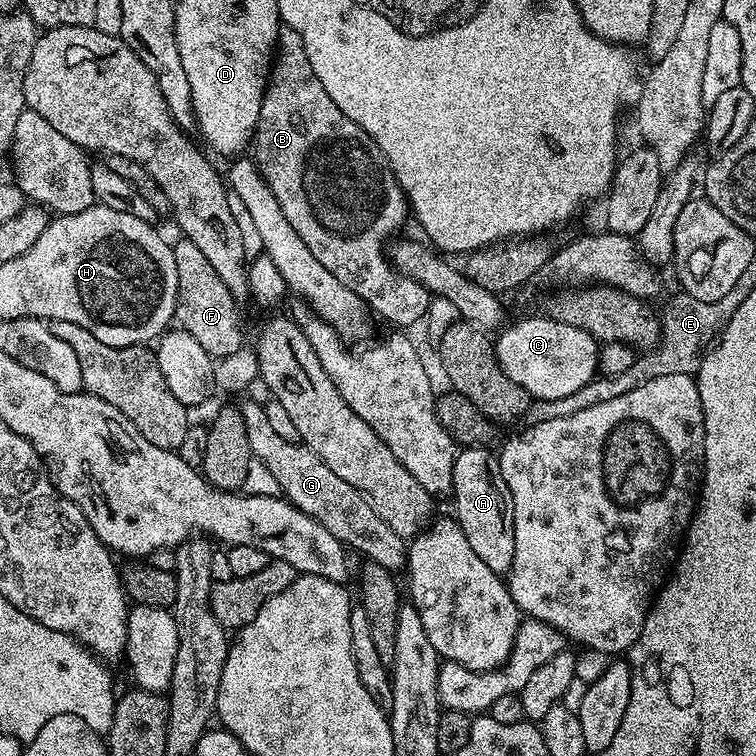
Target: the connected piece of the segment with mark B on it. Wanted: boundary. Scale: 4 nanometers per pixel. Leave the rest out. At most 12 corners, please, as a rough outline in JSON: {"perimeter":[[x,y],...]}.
{"perimeter":[[276,39],[255,148],[310,254],[392,326],[430,293],[389,267],[410,205]]}

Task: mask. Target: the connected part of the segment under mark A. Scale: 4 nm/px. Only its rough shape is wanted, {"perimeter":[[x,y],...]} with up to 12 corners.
{"perimeter":[[495,451],[456,453],[450,499],[470,550],[507,574],[514,514]]}

